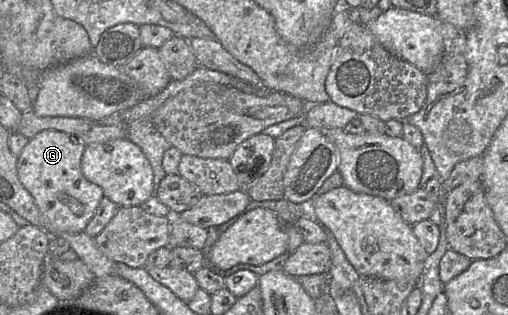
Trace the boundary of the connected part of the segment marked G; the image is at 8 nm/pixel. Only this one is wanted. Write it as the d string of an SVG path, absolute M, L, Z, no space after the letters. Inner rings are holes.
M48 129L31 138L17 157L18 178L43 216L41 229L50 236L83 232L104 196L101 187L82 174L81 160L85 147L74 135Z

